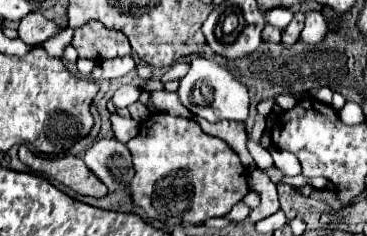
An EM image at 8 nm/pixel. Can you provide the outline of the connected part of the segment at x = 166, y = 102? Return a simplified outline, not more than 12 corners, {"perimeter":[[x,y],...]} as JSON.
{"perimeter":[[153,91],[157,111],[193,119],[181,105],[177,93]]}

